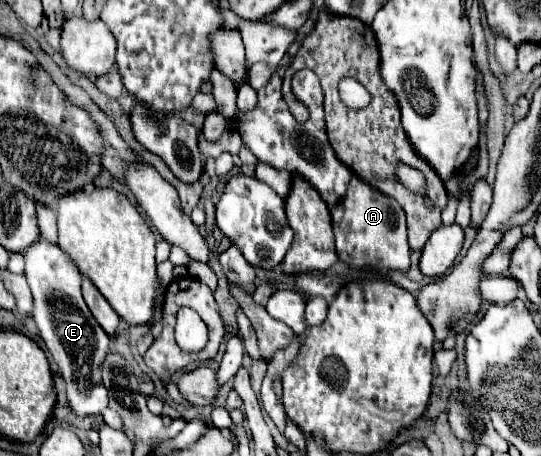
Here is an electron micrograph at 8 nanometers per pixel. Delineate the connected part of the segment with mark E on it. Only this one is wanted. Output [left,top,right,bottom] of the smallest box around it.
[22,236,110,416]

